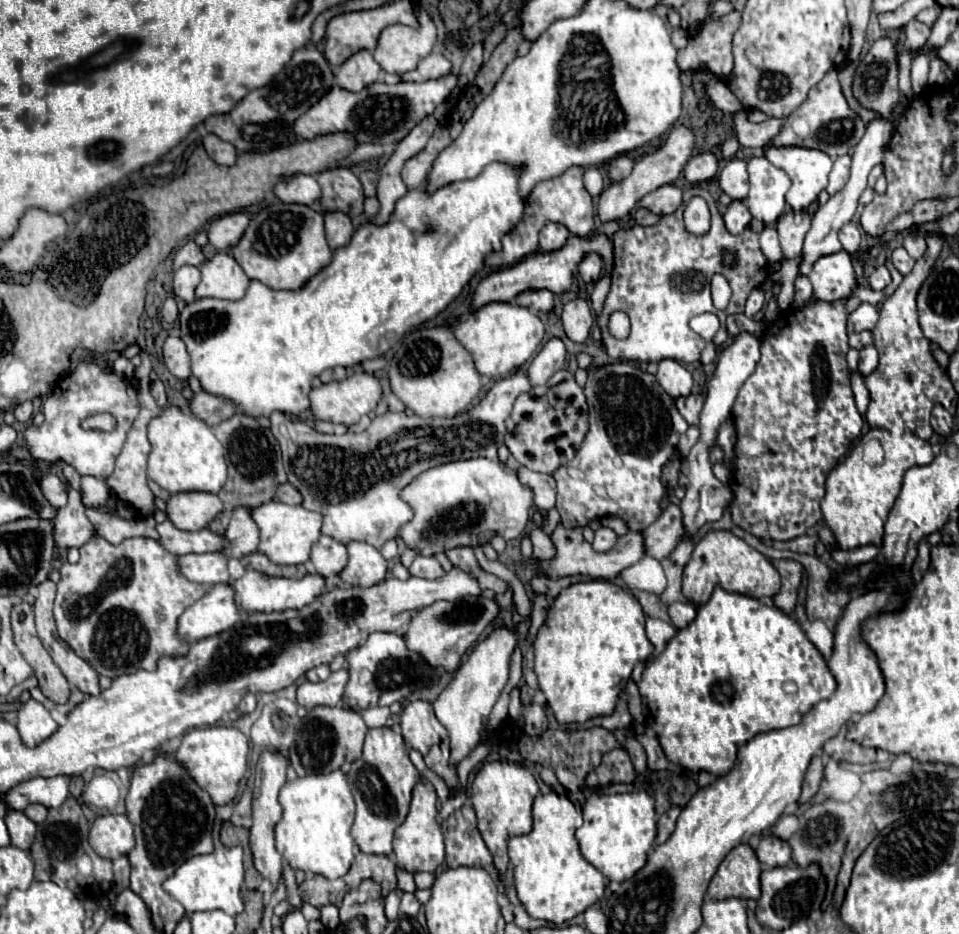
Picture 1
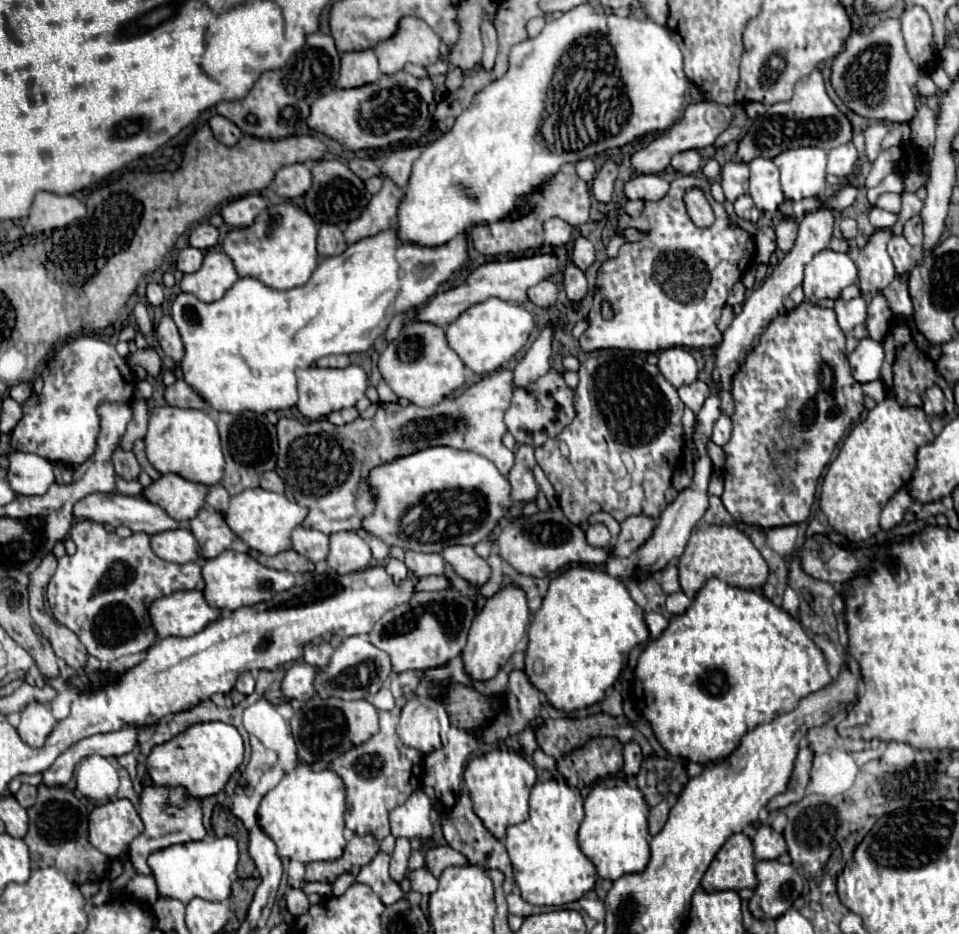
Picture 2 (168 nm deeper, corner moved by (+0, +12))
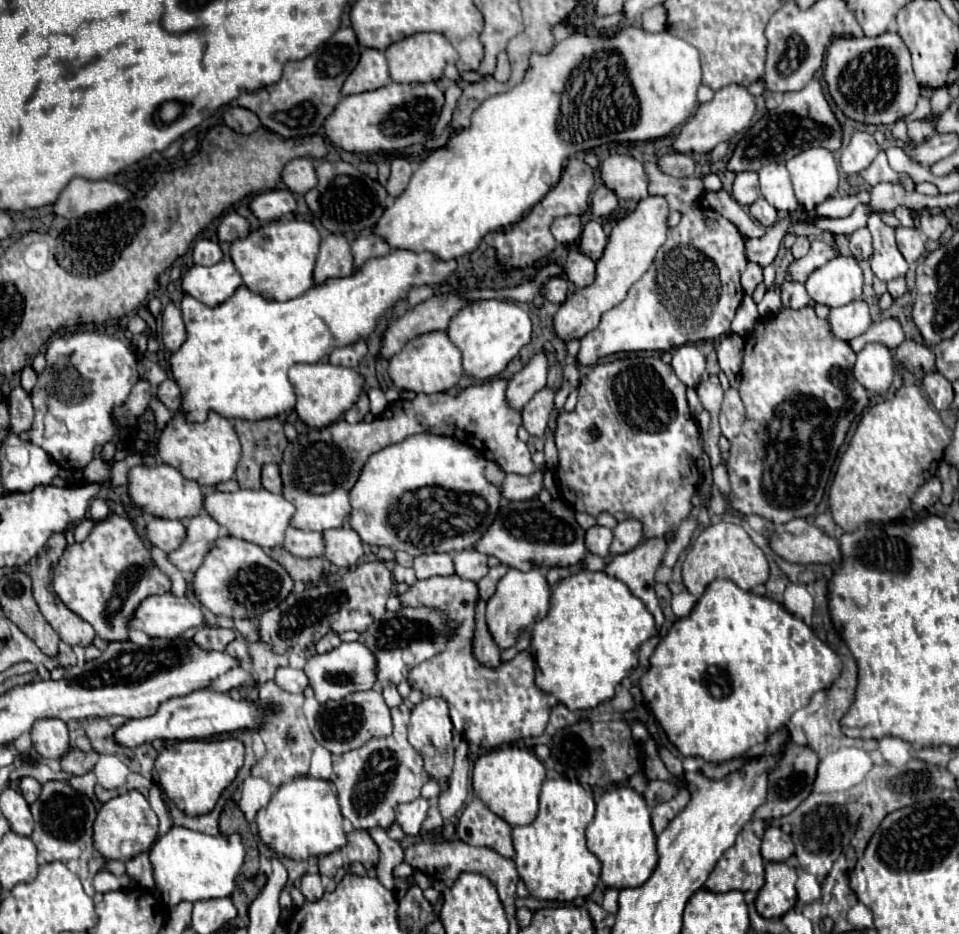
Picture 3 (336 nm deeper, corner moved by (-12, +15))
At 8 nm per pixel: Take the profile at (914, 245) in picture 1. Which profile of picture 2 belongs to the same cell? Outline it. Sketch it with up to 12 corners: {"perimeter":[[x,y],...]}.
{"perimeter":[[913,216],[903,226],[909,244],[923,244],[921,218]]}

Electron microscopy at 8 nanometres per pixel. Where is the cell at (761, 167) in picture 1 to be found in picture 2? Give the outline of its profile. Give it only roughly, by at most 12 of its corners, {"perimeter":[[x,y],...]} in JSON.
{"perimeter":[[753,158],[749,196],[759,210],[777,212],[785,200],[779,168]]}

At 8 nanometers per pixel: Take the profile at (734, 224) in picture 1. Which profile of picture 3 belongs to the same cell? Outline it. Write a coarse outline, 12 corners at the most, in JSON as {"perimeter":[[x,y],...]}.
{"perimeter":[[763,197],[751,207],[751,217],[763,227],[777,221],[777,211]]}

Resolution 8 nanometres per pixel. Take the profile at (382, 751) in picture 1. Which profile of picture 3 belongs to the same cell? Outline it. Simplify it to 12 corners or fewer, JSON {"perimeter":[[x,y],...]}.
{"perimeter":[[409,707],[393,733],[333,755],[331,781],[355,829],[395,821],[393,807],[430,780],[407,741]]}

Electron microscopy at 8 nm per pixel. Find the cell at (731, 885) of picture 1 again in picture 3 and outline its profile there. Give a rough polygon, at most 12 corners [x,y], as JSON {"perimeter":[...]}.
{"perimeter":[[741,829],[705,887],[713,893],[759,891],[761,839]]}

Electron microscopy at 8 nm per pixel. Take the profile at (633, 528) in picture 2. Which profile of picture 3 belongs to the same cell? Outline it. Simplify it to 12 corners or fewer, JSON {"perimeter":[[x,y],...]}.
{"perimeter":[[619,521],[609,553],[627,553],[639,545],[639,521]]}

